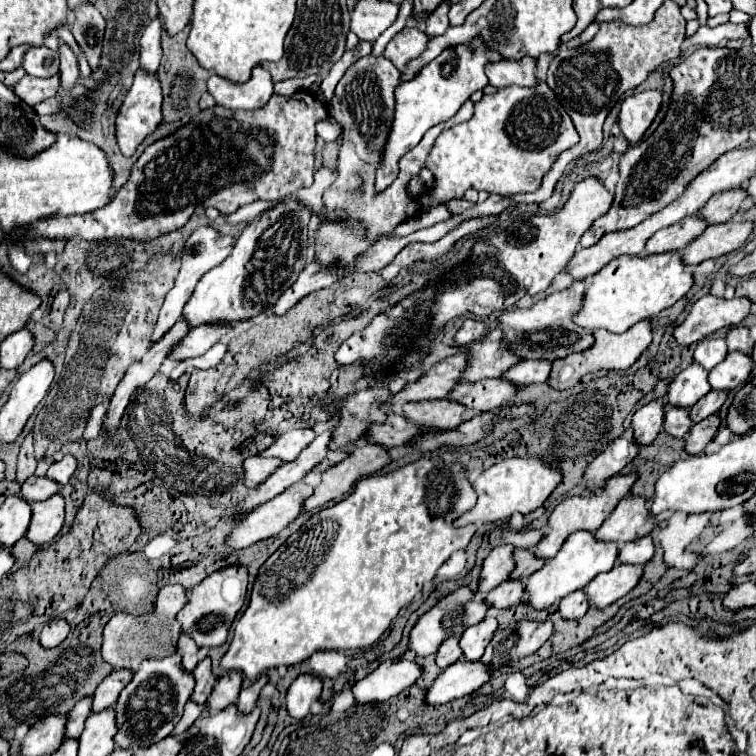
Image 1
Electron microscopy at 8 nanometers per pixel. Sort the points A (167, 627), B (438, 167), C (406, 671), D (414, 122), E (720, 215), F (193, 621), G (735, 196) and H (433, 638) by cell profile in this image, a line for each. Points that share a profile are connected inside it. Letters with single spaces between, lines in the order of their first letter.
A
B
C
D
E G
F
H

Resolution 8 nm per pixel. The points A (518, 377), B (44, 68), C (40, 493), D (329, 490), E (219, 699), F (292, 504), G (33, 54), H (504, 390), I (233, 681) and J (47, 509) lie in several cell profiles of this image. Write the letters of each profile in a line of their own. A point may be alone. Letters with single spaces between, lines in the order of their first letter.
A
B G
C
D
E I
F
H
J

